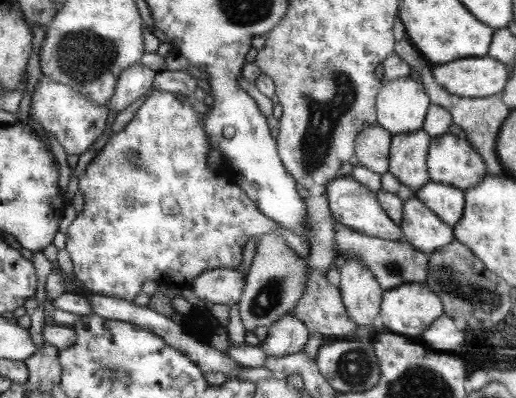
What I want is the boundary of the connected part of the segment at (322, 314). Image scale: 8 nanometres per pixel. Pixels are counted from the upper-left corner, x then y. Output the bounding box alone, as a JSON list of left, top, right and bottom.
[290,267,356,338]

